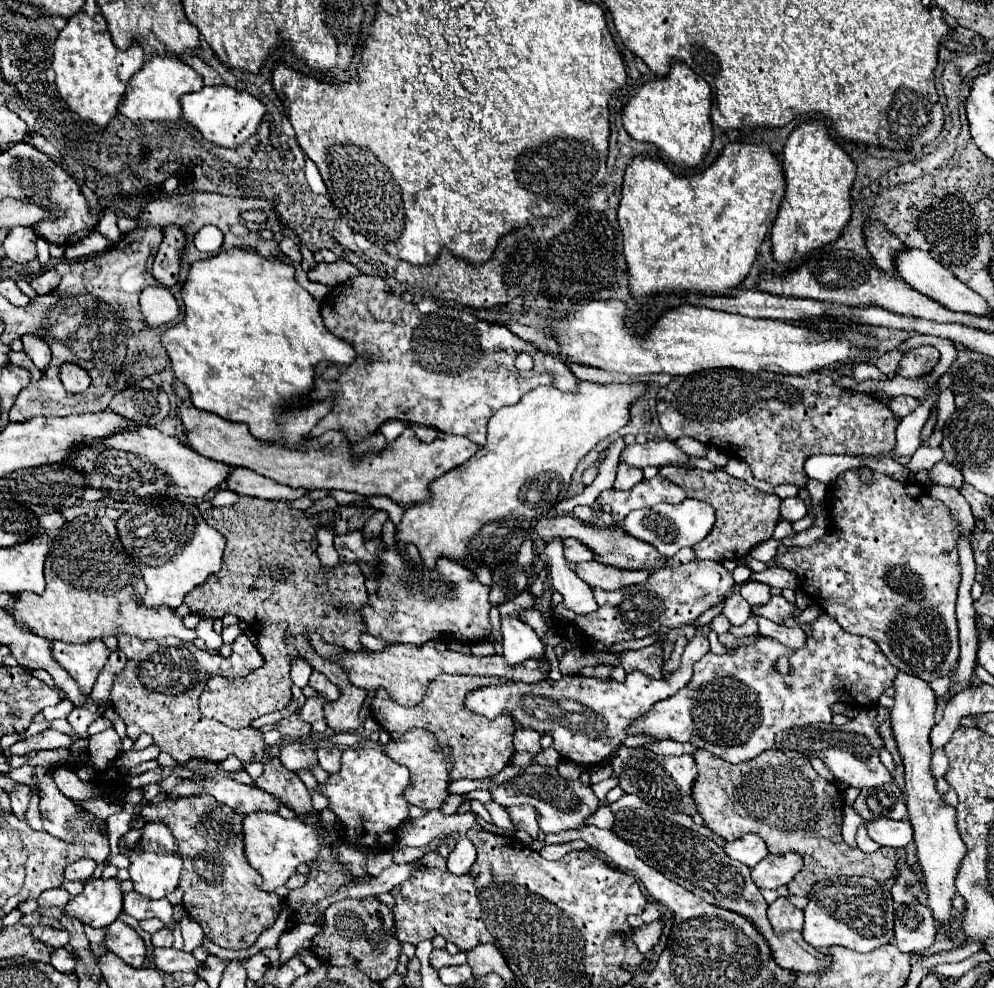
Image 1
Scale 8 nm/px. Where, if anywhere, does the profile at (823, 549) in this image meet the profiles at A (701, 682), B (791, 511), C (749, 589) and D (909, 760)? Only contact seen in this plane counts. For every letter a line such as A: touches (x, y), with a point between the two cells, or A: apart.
A: touches (864, 636)
B: apart
C: apart
D: touches (914, 675)

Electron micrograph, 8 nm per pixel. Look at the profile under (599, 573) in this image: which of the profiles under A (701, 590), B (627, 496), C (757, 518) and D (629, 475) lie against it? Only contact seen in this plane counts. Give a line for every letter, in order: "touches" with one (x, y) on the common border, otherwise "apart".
A: touches (623, 586)
B: apart
C: apart
D: apart

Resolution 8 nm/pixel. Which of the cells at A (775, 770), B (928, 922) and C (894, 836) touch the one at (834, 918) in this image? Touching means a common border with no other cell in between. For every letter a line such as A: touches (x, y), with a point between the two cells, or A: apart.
A: touches (847, 877)
B: touches (893, 923)
C: apart

